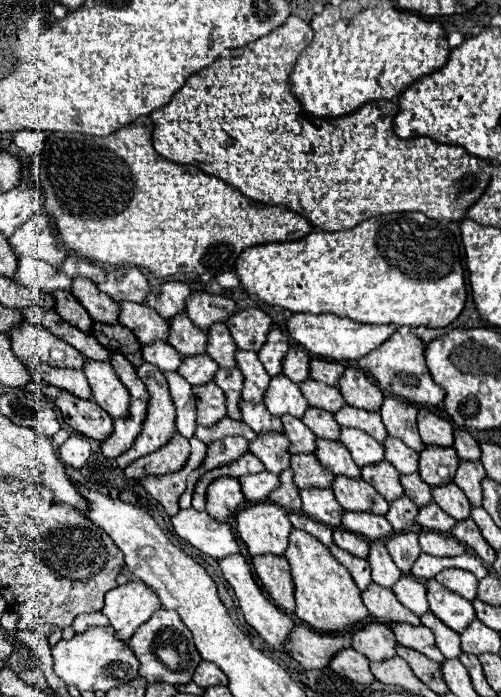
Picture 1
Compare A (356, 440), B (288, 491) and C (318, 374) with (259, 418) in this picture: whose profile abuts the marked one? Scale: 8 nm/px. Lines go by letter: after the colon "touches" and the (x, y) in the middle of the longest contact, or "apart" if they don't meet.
A: apart
B: apart
C: apart

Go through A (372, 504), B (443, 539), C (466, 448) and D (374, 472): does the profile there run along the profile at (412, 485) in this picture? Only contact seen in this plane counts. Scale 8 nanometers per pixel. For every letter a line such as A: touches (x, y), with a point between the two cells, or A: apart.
A: apart
B: apart
C: apart
D: touches (401, 484)

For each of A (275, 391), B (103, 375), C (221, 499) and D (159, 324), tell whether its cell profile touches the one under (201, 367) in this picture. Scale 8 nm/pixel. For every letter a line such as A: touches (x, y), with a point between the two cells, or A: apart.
A: apart
B: apart
C: apart
D: apart

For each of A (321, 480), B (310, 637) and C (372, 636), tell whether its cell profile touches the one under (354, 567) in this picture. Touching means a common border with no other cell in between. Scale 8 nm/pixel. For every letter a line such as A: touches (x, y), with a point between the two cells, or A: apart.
A: apart
B: apart
C: apart

